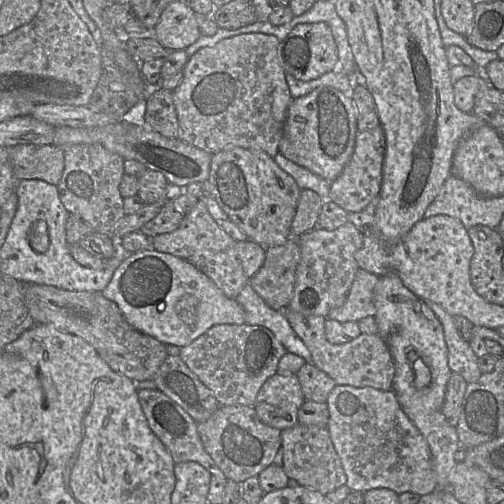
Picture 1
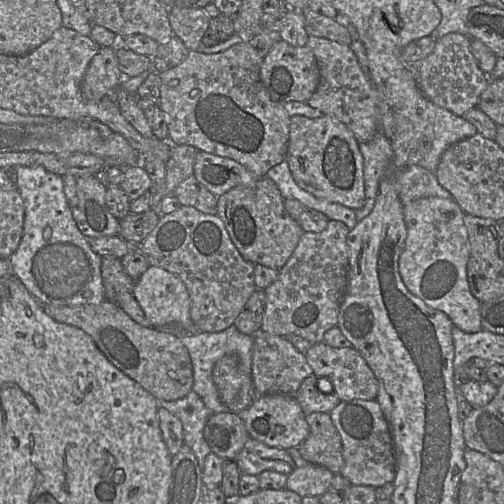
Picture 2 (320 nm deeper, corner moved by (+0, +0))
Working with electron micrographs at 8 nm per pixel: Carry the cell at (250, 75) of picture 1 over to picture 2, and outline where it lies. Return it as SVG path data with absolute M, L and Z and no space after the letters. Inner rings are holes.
M242 41L219 53L189 51L179 65L159 73L158 106L167 117L168 142L189 145L204 152L230 158L259 177L266 176L274 166L286 160L291 117L284 103L273 101L260 78L264 57L249 42Z

